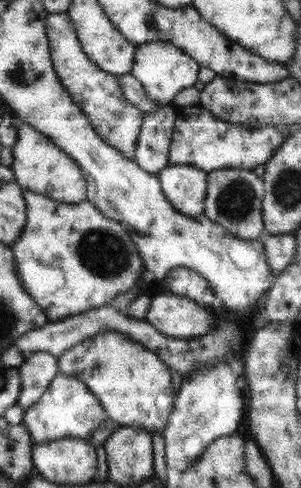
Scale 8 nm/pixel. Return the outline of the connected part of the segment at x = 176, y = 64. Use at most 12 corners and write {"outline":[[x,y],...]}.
{"outline":[[167,41],[136,45],[130,75],[156,105],[198,80],[200,65]]}

